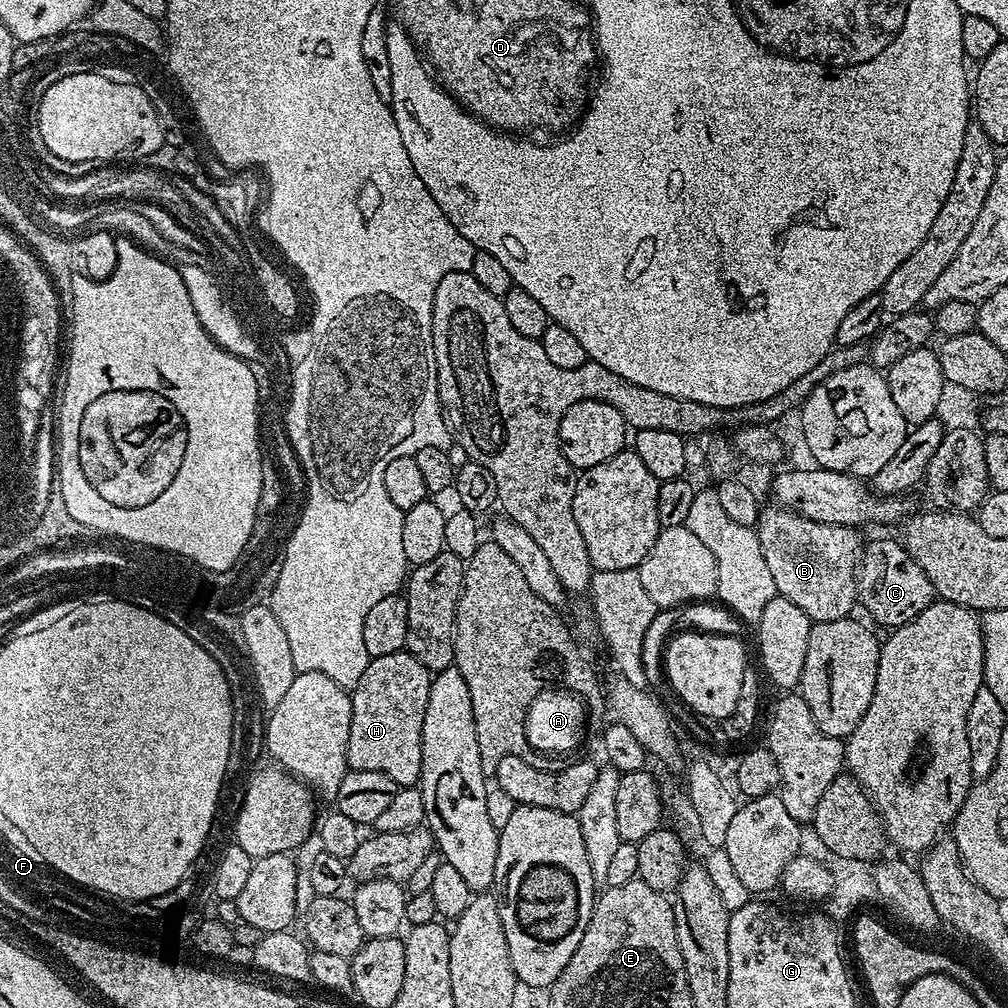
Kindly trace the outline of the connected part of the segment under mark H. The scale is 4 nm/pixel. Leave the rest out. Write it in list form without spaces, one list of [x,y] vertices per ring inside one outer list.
[[[407,650],[369,659],[366,674],[358,678],[358,686],[350,692],[352,717],[348,766],[351,771],[378,770],[378,774],[394,778],[398,786],[421,783],[422,722],[432,678],[433,673]]]

